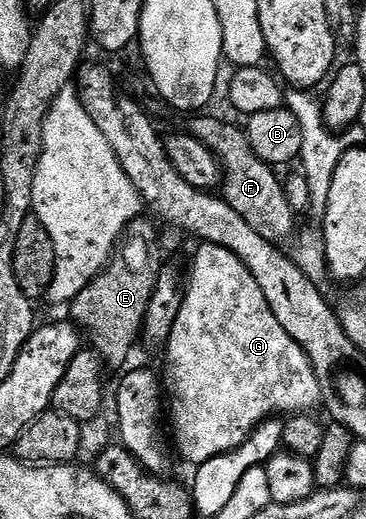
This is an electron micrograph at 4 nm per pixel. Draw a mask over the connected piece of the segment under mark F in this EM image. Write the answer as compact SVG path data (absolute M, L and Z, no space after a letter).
M194 115L189 118L190 125L188 131L208 151L212 151L222 162L222 172L224 180L220 186L221 196L232 207L232 211L238 212L252 227L252 231L257 231L259 235L264 235L264 239L275 243L289 242L295 236L294 220L296 214L292 207L288 205L288 196L285 194L283 178L278 178L275 166L264 163L252 151L252 143L248 143L245 128L229 125L226 121L221 121L218 117L202 117L206 115Z

